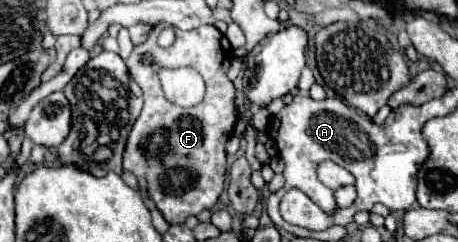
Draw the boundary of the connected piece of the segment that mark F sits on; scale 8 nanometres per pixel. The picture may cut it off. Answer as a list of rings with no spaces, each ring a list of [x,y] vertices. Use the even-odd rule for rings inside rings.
[[[157,24],[147,42],[133,48],[127,58],[127,68],[143,90],[145,106],[129,134],[123,168],[135,176],[147,178],[151,198],[169,224],[183,224],[189,216],[197,216],[201,210],[211,210],[223,192],[227,168],[225,142],[231,138],[237,120],[233,110],[235,86],[227,78],[233,52],[229,40],[215,26],[201,26],[189,32],[177,30],[175,42],[169,48],[161,48],[157,38],[165,28],[165,24]],[[145,54],[153,58],[151,64],[143,62]],[[181,66],[195,68],[205,80],[207,92],[199,106],[179,108],[163,96],[157,70]]]

